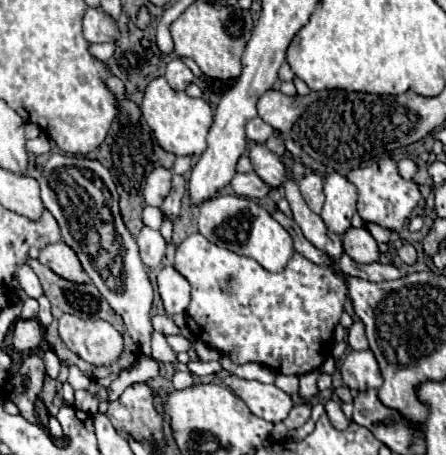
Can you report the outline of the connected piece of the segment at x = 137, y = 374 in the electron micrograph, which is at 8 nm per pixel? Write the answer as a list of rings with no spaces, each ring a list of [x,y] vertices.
[[[139,358],[131,368],[121,370],[119,378],[109,386],[109,400],[115,400],[129,384],[147,382],[159,374],[159,366],[153,358]]]

